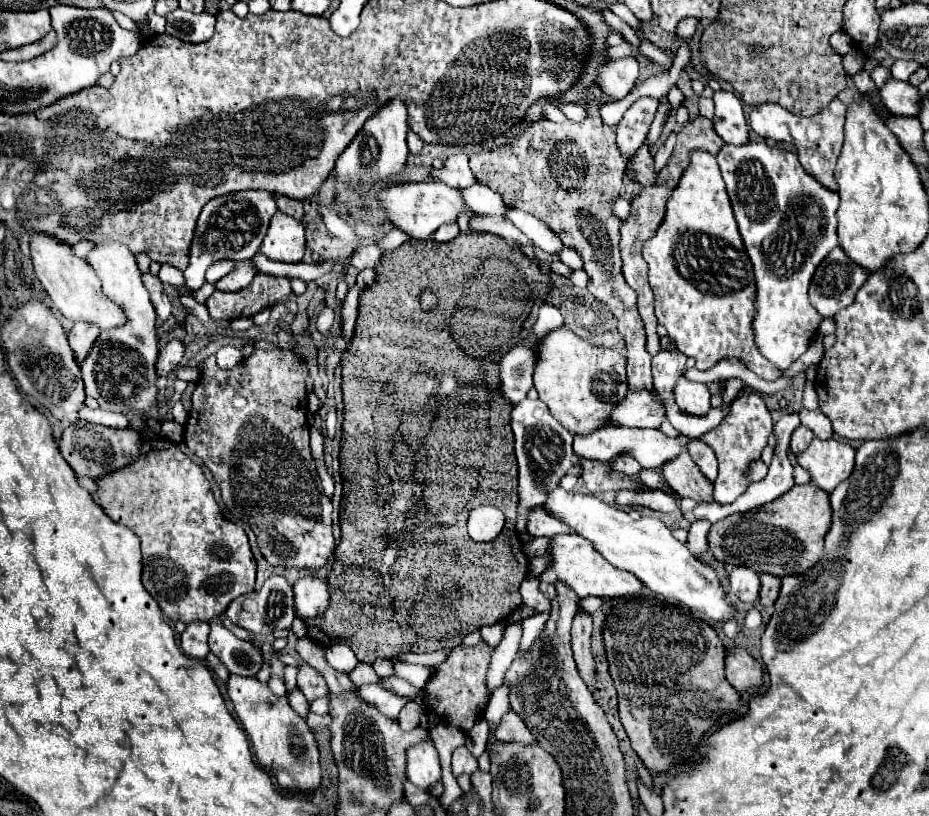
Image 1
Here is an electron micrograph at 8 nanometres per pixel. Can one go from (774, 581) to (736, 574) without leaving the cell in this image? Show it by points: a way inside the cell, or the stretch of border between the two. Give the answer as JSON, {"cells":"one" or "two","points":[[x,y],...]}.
{"cells":"two","points":[[758,604],[759,593],[761,588],[761,580],[759,573]]}

